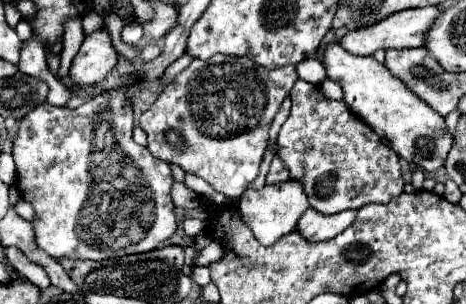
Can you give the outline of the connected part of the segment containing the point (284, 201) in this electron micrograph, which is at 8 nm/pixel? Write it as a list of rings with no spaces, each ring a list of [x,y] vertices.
[[[290,180],[282,182],[282,184],[274,184],[274,186],[264,186],[262,190],[246,190],[238,202],[238,212],[244,220],[244,224],[252,230],[254,238],[262,246],[272,246],[284,234],[294,232],[298,218],[304,214],[306,208],[308,208],[308,202],[306,202],[306,194],[304,194],[302,186],[298,186],[298,182],[290,182]]]

